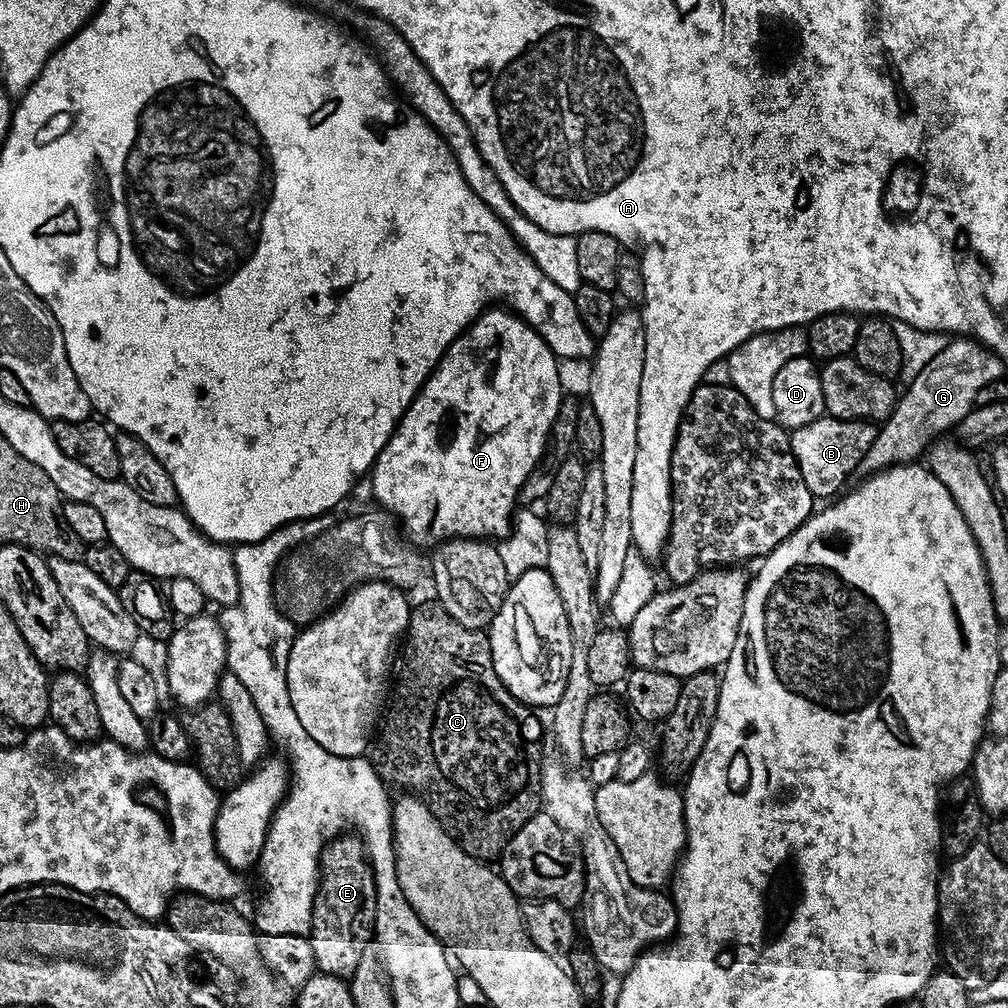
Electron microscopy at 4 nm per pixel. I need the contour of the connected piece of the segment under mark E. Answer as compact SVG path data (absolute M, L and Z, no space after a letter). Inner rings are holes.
M341 834L324 846L320 856L320 884L316 887L316 897L312 907L310 939L314 946L317 969L326 976L350 978L362 962L362 954L369 951L376 928L376 879L368 859L368 849L356 834Z

